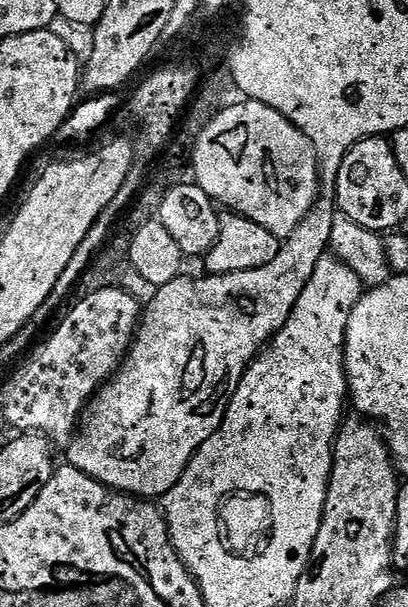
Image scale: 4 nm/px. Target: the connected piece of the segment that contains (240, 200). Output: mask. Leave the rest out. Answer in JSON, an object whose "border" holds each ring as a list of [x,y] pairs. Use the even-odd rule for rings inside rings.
{"border":[[[240,101],[234,107],[222,106],[217,112],[217,116],[211,121],[211,125],[207,125],[207,129],[203,129],[203,137],[199,137],[193,145],[193,154],[191,156],[191,171],[195,176],[197,186],[203,189],[203,193],[207,193],[213,199],[213,202],[222,208],[228,209],[230,212],[242,215],[244,219],[255,221],[255,225],[263,225],[263,229],[267,229],[271,233],[275,233],[279,237],[287,237],[299,225],[299,221],[303,221],[303,217],[307,217],[307,213],[313,208],[319,194],[319,168],[317,165],[317,154],[311,145],[311,141],[304,133],[295,126],[287,117],[283,117],[283,113],[279,113],[275,109],[271,109],[262,103],[252,101]]]}

